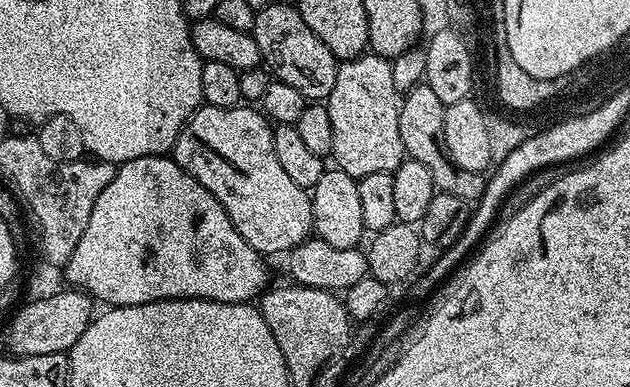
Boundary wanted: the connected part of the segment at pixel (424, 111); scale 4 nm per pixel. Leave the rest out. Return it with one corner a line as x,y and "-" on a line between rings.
426,82
404,92
399,103
399,137
403,141
406,156
420,161
431,173
431,181
437,191
451,193
451,197
459,197
466,201
476,201
485,191
486,176
476,171
459,169
459,165
455,165
450,159
443,137
443,117
446,106
443,101
439,101
437,94

